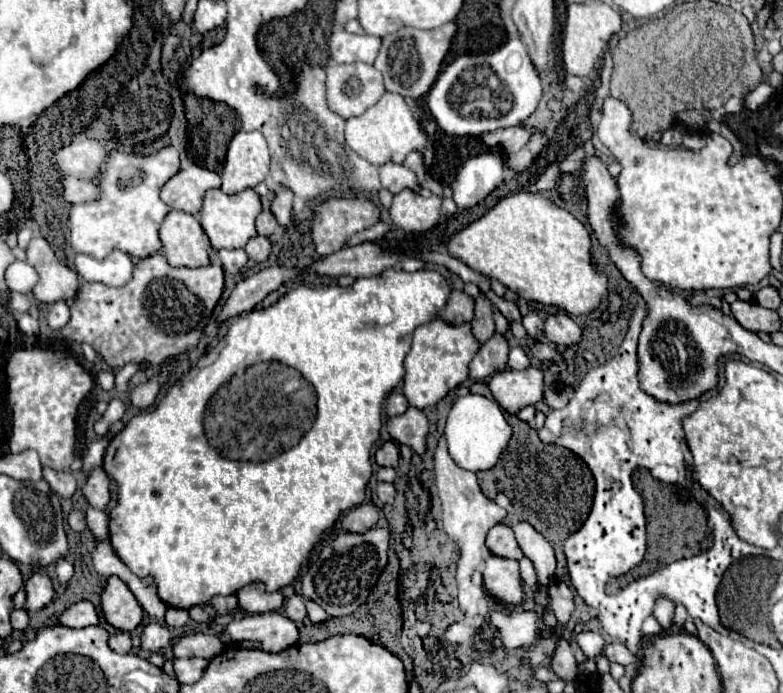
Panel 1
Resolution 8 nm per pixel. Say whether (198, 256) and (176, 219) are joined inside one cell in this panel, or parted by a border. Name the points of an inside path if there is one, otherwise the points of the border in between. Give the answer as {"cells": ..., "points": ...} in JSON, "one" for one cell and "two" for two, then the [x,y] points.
{"cells":"one","points":[[171,228]]}

